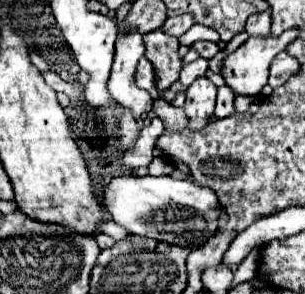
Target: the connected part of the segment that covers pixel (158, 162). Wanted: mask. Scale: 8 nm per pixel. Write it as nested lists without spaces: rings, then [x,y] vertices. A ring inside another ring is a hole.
[[[153,158],[151,164],[147,166],[147,174],[151,176],[163,176],[163,174],[171,174],[175,166],[171,162],[167,162],[165,158]]]

